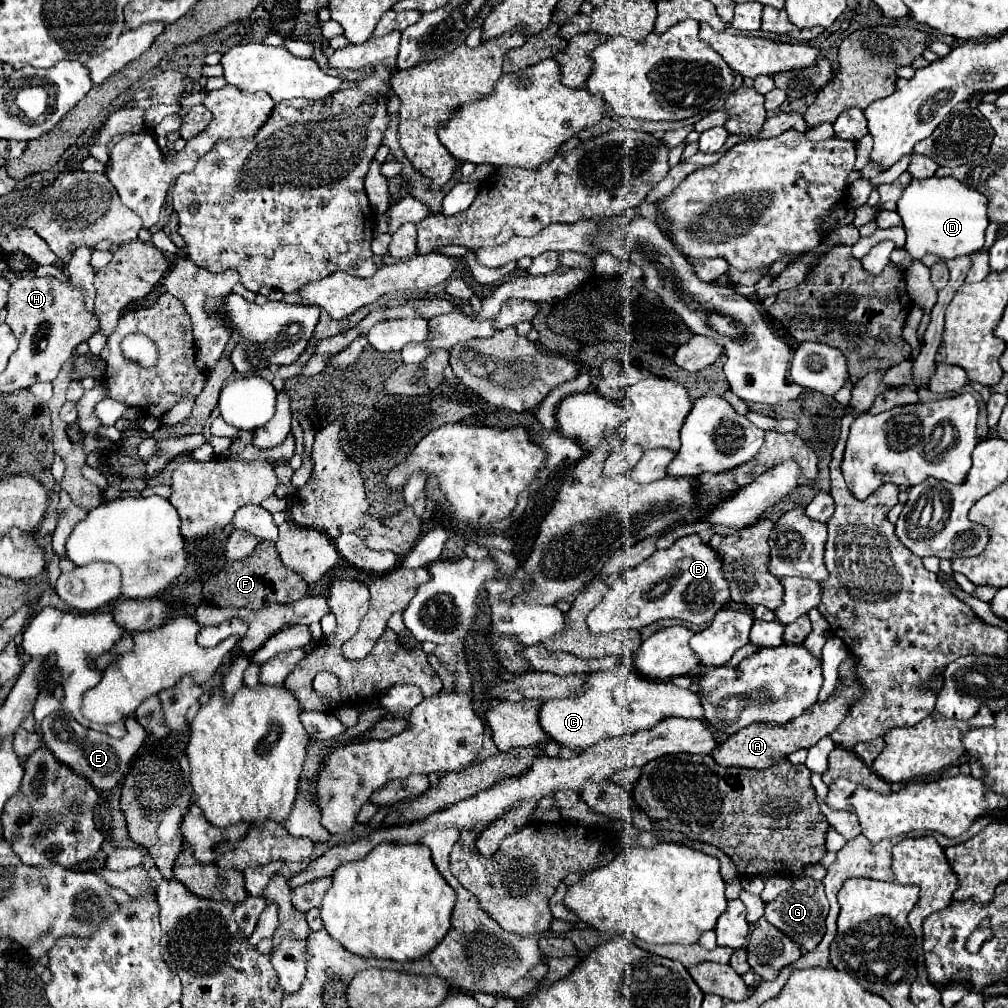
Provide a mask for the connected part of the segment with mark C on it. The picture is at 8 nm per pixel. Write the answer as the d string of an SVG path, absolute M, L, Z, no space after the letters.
M620 664L612 670L592 672L582 686L580 694L568 698L546 700L540 708L538 720L542 730L562 746L588 748L600 740L624 736L638 732L642 728L652 728L662 718L682 716L682 718L704 718L702 706L694 690L684 690L672 682L648 680L628 666Z

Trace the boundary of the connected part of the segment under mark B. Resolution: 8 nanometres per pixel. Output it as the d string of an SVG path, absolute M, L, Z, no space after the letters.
M698 534L678 538L670 548L656 550L640 566L624 570L604 600L588 614L588 628L596 634L617 634L614 630L638 630L662 618L678 618L694 624L710 622L714 612L730 600L728 582L720 566L720 556Z

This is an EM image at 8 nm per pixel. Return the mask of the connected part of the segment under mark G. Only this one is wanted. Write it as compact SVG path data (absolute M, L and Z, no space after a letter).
M796 878L792 888L782 892L776 900L766 904L766 920L788 934L802 950L814 950L826 932L826 914L828 914L828 900L824 894L822 882L812 878Z

